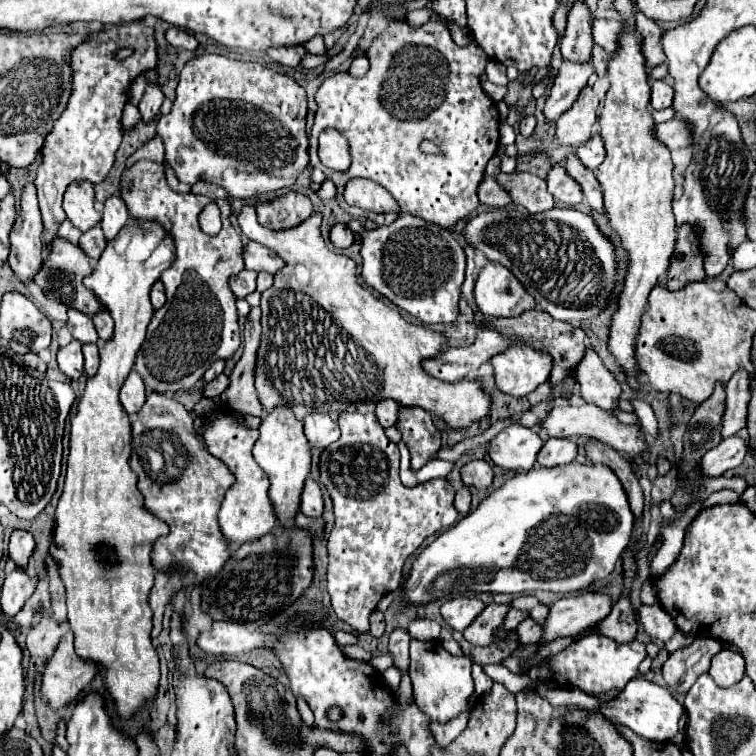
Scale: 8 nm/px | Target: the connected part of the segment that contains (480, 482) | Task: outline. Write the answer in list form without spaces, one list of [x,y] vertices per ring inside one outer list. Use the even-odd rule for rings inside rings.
[[[473,459],[473,461],[469,461],[467,465],[461,467],[461,481],[463,481],[465,485],[485,489],[485,487],[489,487],[491,481],[493,481],[493,469],[489,467],[487,461]]]

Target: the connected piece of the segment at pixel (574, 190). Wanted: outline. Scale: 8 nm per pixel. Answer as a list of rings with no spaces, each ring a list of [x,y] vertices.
[[[555,163],[551,167],[547,175],[547,187],[549,187],[549,193],[555,197],[555,201],[567,207],[575,207],[583,201],[583,191],[579,189],[579,183],[567,175],[561,163]]]

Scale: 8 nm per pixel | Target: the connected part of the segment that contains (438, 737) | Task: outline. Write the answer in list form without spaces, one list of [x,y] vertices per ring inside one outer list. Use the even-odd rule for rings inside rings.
[[[469,711],[467,713],[461,713],[459,717],[451,719],[449,723],[435,723],[435,721],[431,721],[431,733],[433,733],[435,741],[441,743],[441,745],[451,743],[465,729],[467,717],[469,717]]]

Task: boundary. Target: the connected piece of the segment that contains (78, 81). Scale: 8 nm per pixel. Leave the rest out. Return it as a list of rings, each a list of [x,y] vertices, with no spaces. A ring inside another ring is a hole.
[[[133,21],[131,25],[117,25],[107,31],[89,35],[81,45],[77,45],[71,51],[71,97],[65,105],[65,111],[55,121],[51,133],[45,137],[41,149],[41,165],[35,177],[39,209],[43,215],[43,243],[47,247],[57,235],[57,225],[65,219],[61,201],[67,185],[71,181],[101,183],[107,177],[123,137],[121,113],[125,103],[129,101],[131,81],[137,75],[155,67],[157,45],[153,37],[153,27],[147,27],[141,21]],[[121,47],[133,49],[133,55],[123,61],[117,61],[113,53]]]

